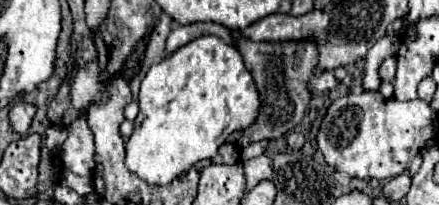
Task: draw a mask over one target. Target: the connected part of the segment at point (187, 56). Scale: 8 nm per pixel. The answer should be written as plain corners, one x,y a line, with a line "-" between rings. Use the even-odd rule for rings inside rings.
199,36
173,52
171,58
163,58
159,64
153,64
143,78
139,92
139,114
135,118
135,130
127,142
125,164
147,184
169,184
193,164
213,158
229,134
247,130
255,122
257,112
259,92
251,72
243,64
239,50
223,42
219,36

